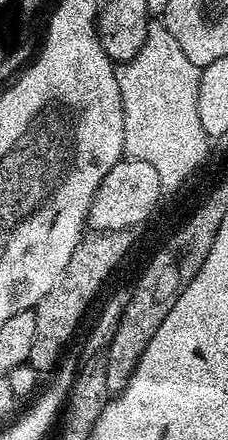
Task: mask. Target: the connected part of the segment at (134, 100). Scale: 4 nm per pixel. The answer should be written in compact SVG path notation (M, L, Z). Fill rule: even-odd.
M161 21L148 26L145 44L136 57L116 70L125 117L124 154L152 165L159 183L165 183L167 187L175 187L201 159L205 149L195 115L200 70L185 56L173 33Z

